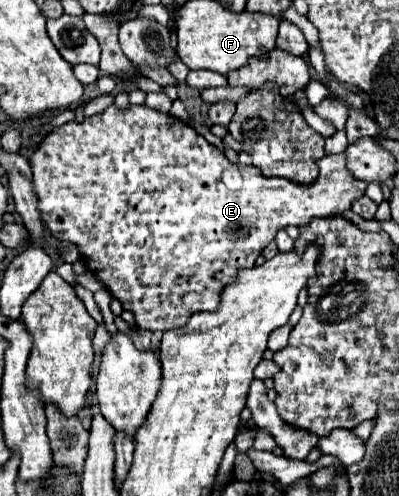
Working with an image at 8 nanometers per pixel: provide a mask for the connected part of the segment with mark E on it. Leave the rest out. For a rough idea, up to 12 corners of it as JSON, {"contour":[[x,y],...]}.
{"contour":[[143,106],[29,160],[45,228],[139,328],[217,310],[285,226],[365,194],[231,164]]}

